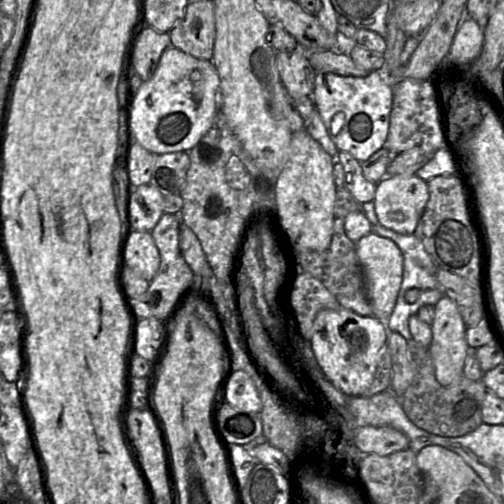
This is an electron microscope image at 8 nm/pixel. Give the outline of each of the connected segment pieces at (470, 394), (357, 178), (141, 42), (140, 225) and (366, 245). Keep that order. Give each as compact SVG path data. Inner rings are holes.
M413 339L407 342L407 359L413 380L401 398L401 406L416 427L437 436L460 437L483 423L481 411L488 389L481 380L473 381L461 376L449 386L440 385L435 378L429 349Z
M339 150L336 161L343 166L345 172L344 187L351 193L354 199L360 204L373 201L376 184L364 177L360 162L351 154Z
M147 26L141 33L133 53L132 67L142 81L154 75L163 51L171 45L168 32L159 32Z
M151 184L133 187L130 220L133 231L151 232L164 214L164 196Z
M369 233L355 243L357 258L363 270L367 297L373 316L386 322L391 316L398 297L403 277L403 256L398 246L390 239Z

